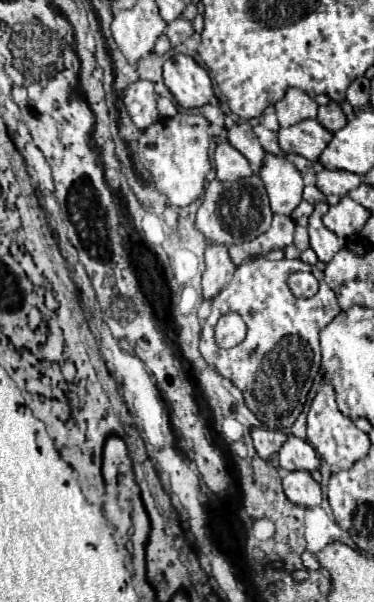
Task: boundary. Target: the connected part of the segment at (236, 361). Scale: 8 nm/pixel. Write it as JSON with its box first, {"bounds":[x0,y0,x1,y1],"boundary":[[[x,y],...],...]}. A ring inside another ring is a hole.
{"bounds":[200,258,340,430],"boundary":[[[258,258],[240,264],[232,282],[212,300],[212,314],[204,320],[200,338],[200,354],[204,360],[244,394],[246,406],[258,414],[256,418],[262,424],[278,430],[290,428],[300,416],[308,390],[320,370],[318,332],[340,312],[334,292],[322,278],[316,296],[294,298],[286,286],[286,278],[296,270],[314,272],[314,266],[288,258],[280,262]],[[228,312],[238,312],[246,318],[248,334],[242,344],[222,350],[214,342],[214,326]]]}

